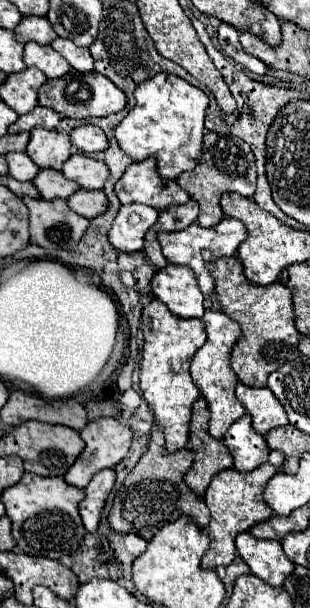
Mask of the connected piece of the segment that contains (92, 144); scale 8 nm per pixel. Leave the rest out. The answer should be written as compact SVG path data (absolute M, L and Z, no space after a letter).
M83 125L71 131L71 143L75 149L81 153L95 153L95 151L105 151L109 147L109 141L105 133L95 127L95 125Z

